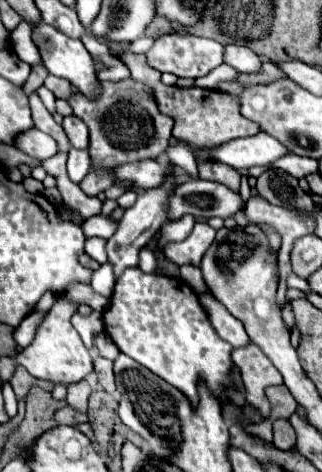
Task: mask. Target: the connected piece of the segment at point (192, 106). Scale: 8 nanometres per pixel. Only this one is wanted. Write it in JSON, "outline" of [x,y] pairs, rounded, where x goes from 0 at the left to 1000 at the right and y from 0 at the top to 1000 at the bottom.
{"outline":[[[407,89],[394,93],[345,93],[345,106],[370,110],[376,127],[401,140],[407,148],[407,165],[457,178],[457,186],[469,186],[475,208],[494,225],[494,237],[531,246],[543,254],[537,267],[537,288],[562,301],[575,301],[599,326],[618,326],[630,314],[668,314],[668,305],[699,305],[711,297],[730,292],[755,292],[755,288],[786,288],[804,280],[804,263],[792,263],[786,254],[767,254],[748,237],[742,237],[742,212],[730,212],[730,203],[705,199],[705,195],[680,195],[680,191],[630,191],[630,186],[556,186],[556,182],[512,182],[500,174],[500,153],[481,153],[481,144],[469,144],[450,127],[450,114],[413,114]]]}

